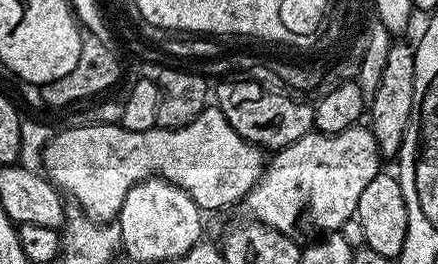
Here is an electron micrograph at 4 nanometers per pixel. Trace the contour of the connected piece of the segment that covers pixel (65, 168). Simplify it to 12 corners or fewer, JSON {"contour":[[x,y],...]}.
{"contour":[[218,107],[177,129],[77,125],[42,169],[115,222],[139,181],[201,211],[243,202],[266,168]]}

